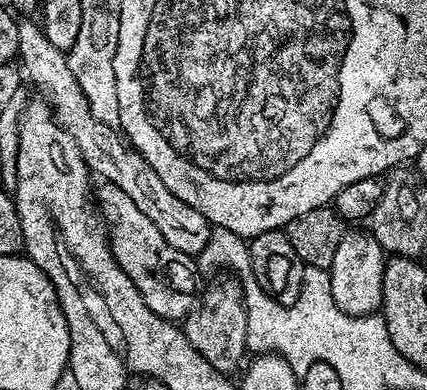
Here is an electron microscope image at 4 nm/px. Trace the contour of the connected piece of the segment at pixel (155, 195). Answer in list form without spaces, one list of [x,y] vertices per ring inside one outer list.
[[[19,20],[18,30],[18,57],[29,84],[31,81],[42,92],[39,93],[41,100],[50,106],[54,120],[60,127],[64,127],[64,131],[68,131],[68,135],[72,135],[72,139],[76,139],[76,147],[80,147],[80,155],[86,160],[91,174],[98,176],[99,173],[103,182],[120,187],[120,191],[124,191],[124,195],[128,195],[128,199],[132,199],[132,203],[136,203],[136,207],[140,207],[140,211],[144,211],[144,215],[148,215],[148,219],[160,227],[160,235],[164,235],[164,239],[168,239],[176,251],[187,255],[197,255],[204,251],[212,228],[209,219],[200,215],[196,207],[188,207],[184,199],[176,199],[176,195],[164,187],[160,175],[148,167],[146,160],[111,126],[100,123],[100,119],[92,115],[88,99],[84,99],[84,91],[80,91],[80,83],[76,83],[76,75],[72,75],[72,67],[68,67],[66,53],[48,43],[37,20]]]

